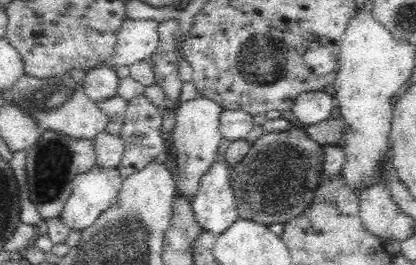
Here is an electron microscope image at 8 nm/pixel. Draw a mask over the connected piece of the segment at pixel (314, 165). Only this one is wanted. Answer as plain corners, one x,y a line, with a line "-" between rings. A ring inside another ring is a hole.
300,127
265,133
252,145
248,155
231,170
231,187
240,217
270,226
304,215
323,183
324,161
323,146

